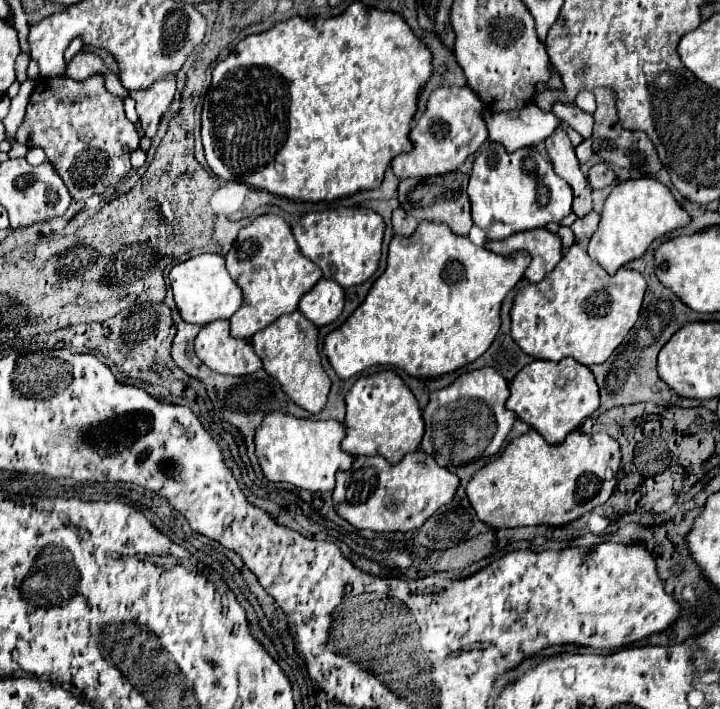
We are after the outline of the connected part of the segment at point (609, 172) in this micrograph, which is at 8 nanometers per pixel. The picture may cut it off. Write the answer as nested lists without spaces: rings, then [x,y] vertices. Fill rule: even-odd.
[[[603,163],[593,165],[593,167],[589,169],[587,179],[589,179],[589,185],[591,185],[593,189],[605,189],[605,187],[609,187],[609,185],[613,185],[613,183],[617,181],[615,171],[613,171],[611,167],[603,165]]]

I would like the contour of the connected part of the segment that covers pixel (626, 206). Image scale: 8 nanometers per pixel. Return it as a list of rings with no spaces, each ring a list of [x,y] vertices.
[[[639,177],[621,181],[609,193],[603,211],[599,229],[589,239],[589,257],[593,257],[609,275],[617,273],[625,263],[639,259],[657,237],[689,225],[689,213],[675,201],[667,185],[653,177]]]

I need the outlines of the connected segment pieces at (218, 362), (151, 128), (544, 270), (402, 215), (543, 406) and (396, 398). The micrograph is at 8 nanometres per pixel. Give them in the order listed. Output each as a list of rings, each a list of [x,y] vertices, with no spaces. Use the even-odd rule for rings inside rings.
[[[229,321],[205,325],[195,337],[195,353],[209,369],[223,375],[243,377],[263,367],[249,341],[229,335]]]
[[[165,77],[165,81],[157,81],[157,85],[151,85],[145,91],[131,91],[131,97],[137,103],[141,127],[149,139],[155,137],[159,121],[167,111],[173,95],[175,95],[175,77]]]
[[[531,229],[529,233],[515,233],[505,241],[491,241],[489,249],[499,255],[515,253],[521,249],[527,251],[531,255],[531,265],[525,277],[531,283],[543,281],[563,257],[561,237],[547,229]]]
[[[399,207],[399,209],[393,211],[393,229],[395,229],[397,235],[409,237],[409,235],[413,235],[413,231],[417,229],[417,225],[419,225],[419,223],[417,223],[411,215],[407,215],[403,207]]]
[[[563,359],[559,363],[533,361],[533,365],[525,365],[525,369],[521,369],[521,373],[511,381],[507,409],[537,429],[549,445],[555,445],[599,409],[599,389],[591,369],[573,359]]]
[[[393,369],[359,377],[359,381],[347,393],[345,403],[347,437],[343,439],[341,447],[349,455],[385,455],[389,463],[399,463],[407,453],[417,451],[423,437],[421,409],[411,389]]]

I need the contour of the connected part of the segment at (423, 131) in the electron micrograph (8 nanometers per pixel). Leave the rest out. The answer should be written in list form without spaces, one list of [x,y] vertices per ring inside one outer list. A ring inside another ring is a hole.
[[[439,87],[431,93],[427,111],[415,121],[411,129],[411,141],[415,149],[405,155],[397,155],[391,161],[391,169],[399,179],[407,177],[433,177],[459,169],[459,165],[473,155],[479,145],[489,137],[487,123],[481,117],[481,101],[469,87]]]

